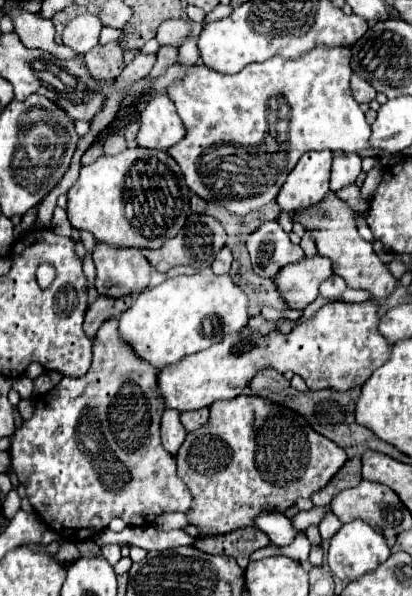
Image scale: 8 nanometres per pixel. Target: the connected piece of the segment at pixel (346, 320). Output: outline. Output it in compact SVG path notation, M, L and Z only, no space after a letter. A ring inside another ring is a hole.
M367 300L361 304L325 304L311 318L299 322L289 334L271 330L263 338L245 326L241 332L225 336L211 348L163 368L159 372L159 390L167 408L179 412L209 408L217 400L241 396L253 376L265 368L273 368L279 374L291 370L305 380L309 390L351 390L363 386L373 370L389 360L391 344L379 334L379 320L377 304Z

